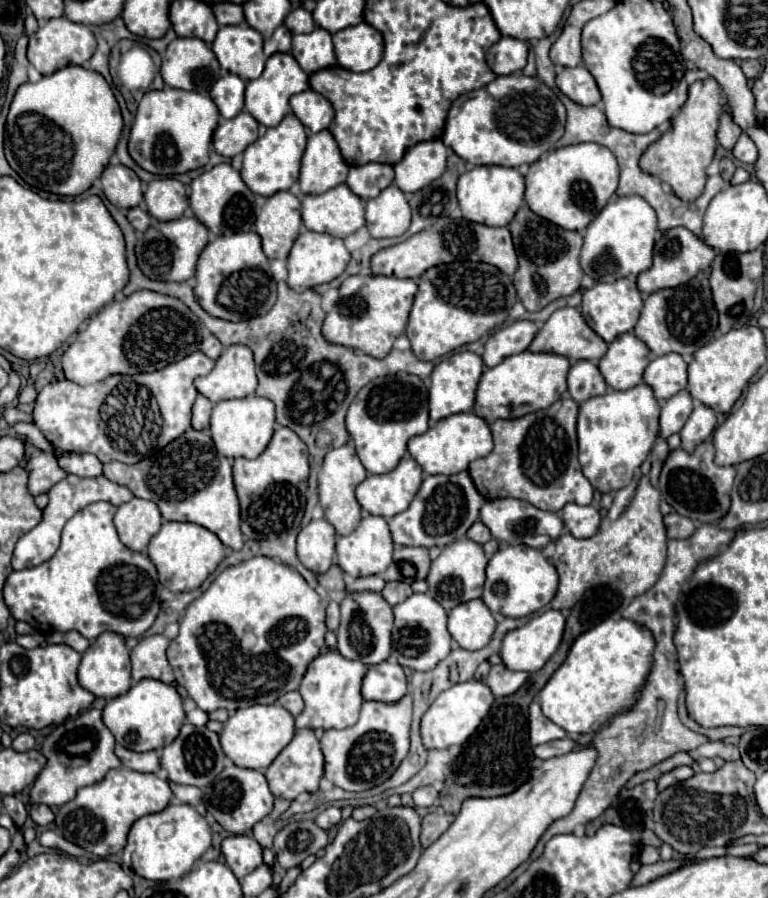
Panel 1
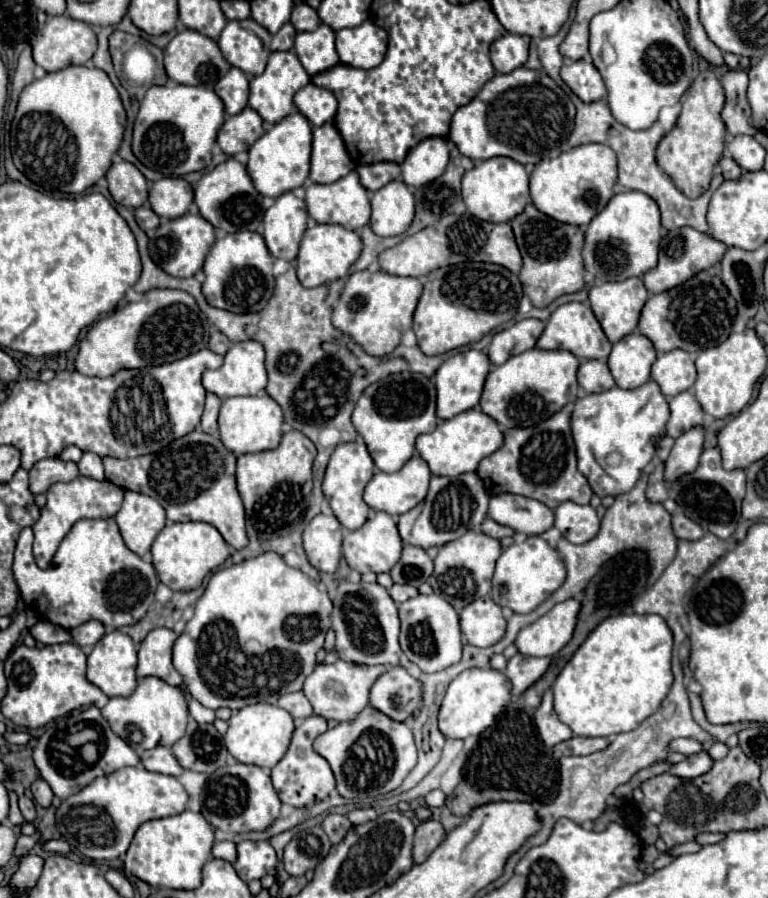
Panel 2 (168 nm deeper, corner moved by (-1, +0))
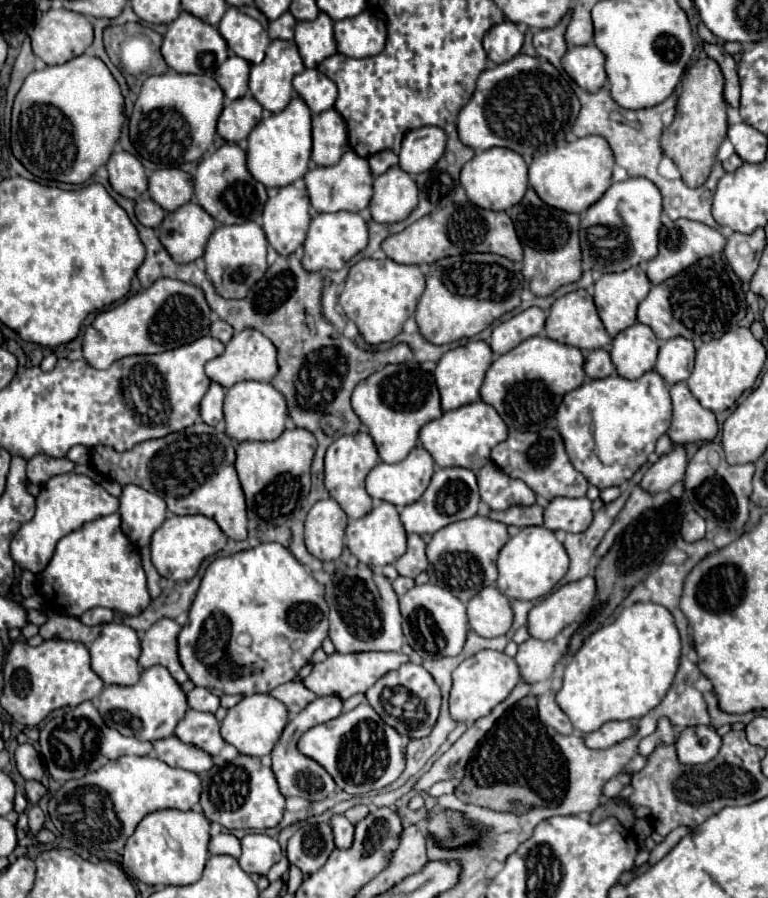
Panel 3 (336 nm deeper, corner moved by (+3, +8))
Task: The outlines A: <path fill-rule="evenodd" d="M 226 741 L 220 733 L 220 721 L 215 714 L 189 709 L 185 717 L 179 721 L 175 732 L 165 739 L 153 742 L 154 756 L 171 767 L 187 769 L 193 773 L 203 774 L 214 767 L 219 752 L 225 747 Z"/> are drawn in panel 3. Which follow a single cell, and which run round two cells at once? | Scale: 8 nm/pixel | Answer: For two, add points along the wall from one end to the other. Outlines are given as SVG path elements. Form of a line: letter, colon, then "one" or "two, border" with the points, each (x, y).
A: two, border (174, 733), (184, 742), (194, 744), (206, 750), (215, 760)

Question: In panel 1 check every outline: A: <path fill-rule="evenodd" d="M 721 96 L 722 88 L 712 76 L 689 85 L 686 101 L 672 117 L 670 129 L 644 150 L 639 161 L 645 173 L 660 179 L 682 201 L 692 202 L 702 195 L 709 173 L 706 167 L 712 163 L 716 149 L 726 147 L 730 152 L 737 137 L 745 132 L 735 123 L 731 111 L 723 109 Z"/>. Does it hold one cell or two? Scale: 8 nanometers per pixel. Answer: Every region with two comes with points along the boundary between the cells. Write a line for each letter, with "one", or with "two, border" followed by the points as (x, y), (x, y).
A: two, border (724, 109), (719, 116), (716, 132), (719, 146)

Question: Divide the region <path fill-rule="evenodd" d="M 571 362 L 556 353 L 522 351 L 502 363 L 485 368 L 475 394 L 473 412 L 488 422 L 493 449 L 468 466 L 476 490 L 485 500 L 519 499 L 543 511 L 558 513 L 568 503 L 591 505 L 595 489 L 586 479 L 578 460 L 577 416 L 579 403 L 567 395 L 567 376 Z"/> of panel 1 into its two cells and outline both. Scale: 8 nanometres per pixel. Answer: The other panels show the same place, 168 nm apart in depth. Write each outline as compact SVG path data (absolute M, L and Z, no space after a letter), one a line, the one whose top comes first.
M526 350L510 355L495 367L485 368L476 390L473 412L491 424L499 419L517 419L547 409L557 399L566 397L571 364L568 358L556 353L534 353Z
M571 397L557 399L555 403L517 419L496 420L489 424L493 438L493 449L488 455L475 459L468 466L476 490L485 500L501 498L519 499L531 503L543 511L558 513L568 503L591 505L595 489L586 479L578 460L577 416L579 403Z

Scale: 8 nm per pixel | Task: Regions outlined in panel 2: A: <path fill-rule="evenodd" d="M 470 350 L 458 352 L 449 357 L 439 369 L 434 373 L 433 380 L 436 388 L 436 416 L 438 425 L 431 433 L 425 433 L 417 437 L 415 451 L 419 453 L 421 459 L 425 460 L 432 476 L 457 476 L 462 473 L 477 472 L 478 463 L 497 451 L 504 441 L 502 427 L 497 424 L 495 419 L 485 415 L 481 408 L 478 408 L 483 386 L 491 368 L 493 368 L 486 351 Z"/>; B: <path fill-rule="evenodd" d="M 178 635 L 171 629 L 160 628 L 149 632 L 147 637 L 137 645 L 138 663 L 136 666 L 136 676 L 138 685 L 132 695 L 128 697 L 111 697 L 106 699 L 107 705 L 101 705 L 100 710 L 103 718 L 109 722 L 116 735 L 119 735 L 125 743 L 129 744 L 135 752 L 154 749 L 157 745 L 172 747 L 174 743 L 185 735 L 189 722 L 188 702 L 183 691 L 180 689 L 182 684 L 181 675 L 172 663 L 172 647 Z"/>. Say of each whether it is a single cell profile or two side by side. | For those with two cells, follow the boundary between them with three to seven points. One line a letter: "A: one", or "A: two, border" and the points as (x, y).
A: two, border (477, 408), (469, 408), (448, 418), (438, 420)
B: two, border (137, 678), (152, 675), (169, 684), (178, 686)

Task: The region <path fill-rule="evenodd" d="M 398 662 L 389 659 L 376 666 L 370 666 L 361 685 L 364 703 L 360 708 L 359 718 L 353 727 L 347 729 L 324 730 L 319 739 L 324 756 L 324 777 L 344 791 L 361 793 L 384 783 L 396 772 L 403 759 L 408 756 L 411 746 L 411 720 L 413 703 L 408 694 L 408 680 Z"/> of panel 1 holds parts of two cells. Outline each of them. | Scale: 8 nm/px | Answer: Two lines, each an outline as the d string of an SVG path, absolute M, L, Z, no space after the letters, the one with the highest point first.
M389 659L370 666L361 685L366 701L397 703L408 694L408 680L398 662Z
M406 694L397 703L364 701L353 727L324 730L319 739L324 756L324 777L344 791L361 793L384 783L396 772L411 746L413 703Z

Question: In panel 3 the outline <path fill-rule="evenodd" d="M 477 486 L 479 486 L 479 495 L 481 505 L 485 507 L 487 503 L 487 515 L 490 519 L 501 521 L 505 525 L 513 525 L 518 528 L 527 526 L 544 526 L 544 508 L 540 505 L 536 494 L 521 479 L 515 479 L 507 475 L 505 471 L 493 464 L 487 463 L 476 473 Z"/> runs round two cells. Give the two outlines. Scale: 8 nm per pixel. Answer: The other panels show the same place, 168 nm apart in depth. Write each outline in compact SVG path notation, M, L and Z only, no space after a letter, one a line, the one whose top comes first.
M493 462L484 465L476 477L481 505L485 507L487 503L487 511L503 511L512 505L531 506L538 501L526 483L507 475Z
M536 501L531 506L512 505L503 511L487 511L490 519L501 521L505 525L513 525L518 528L527 526L544 526L544 508L545 505L540 505L541 501Z

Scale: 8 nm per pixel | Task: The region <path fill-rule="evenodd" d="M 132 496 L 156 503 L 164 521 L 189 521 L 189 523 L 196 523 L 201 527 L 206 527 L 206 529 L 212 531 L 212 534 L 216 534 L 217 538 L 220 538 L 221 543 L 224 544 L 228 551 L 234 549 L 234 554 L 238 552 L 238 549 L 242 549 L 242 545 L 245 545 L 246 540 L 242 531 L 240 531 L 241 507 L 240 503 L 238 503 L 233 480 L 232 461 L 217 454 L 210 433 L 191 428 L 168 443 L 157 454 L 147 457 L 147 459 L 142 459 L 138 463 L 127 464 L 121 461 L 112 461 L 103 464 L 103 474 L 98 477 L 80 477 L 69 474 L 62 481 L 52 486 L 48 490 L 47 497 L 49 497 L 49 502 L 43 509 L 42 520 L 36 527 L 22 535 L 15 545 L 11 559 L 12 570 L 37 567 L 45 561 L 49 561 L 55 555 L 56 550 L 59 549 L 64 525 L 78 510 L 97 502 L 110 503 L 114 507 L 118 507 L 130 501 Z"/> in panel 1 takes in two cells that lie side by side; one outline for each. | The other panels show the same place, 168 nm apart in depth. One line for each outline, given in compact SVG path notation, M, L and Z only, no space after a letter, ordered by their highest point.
M187 429L157 454L138 463L112 461L103 464L103 474L112 483L128 488L133 497L156 503L164 521L189 521L206 527L220 538L228 551L234 549L234 554L245 545L240 531L241 507L233 480L233 464L217 454L210 433Z
M69 474L62 481L56 483L48 490L48 505L43 509L42 520L36 527L30 529L20 537L15 545L13 556L11 559L12 570L22 570L49 561L56 550L59 549L61 543L61 533L63 527L69 519L74 516L78 510L91 505L91 503L105 502L118 507L132 499L132 493L128 488L122 487L116 483L112 483L104 477L104 474L98 477L80 477L78 475Z

